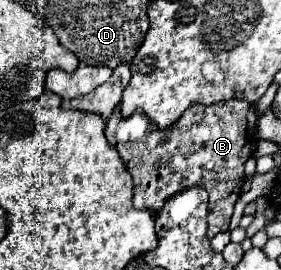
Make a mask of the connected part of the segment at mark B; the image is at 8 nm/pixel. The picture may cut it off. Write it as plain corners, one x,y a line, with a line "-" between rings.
246,100
192,106
176,124
162,130
162,136
156,142
158,128
154,128
152,120
144,114
122,118
116,106
112,118
106,122
106,138
120,152
120,158
134,180
134,208
156,214
170,196
190,186
202,186
210,194
210,238
214,238
230,226
232,210
244,184
244,162
252,156
252,136
254,142
258,140
256,120
254,106

